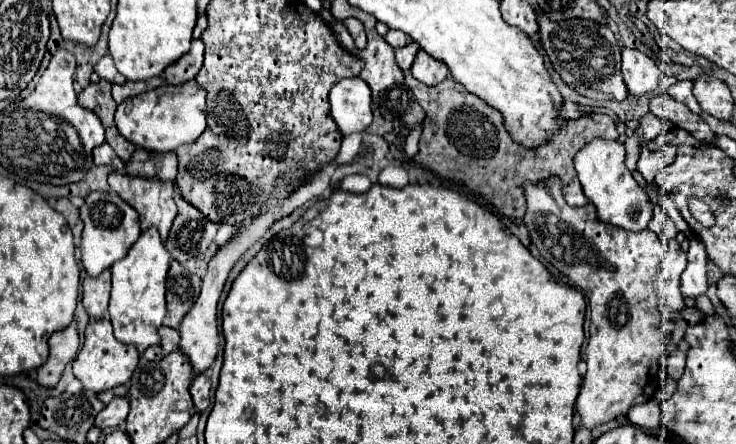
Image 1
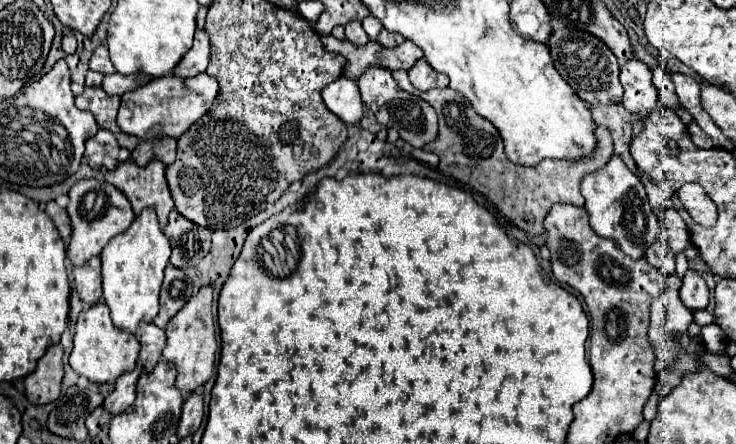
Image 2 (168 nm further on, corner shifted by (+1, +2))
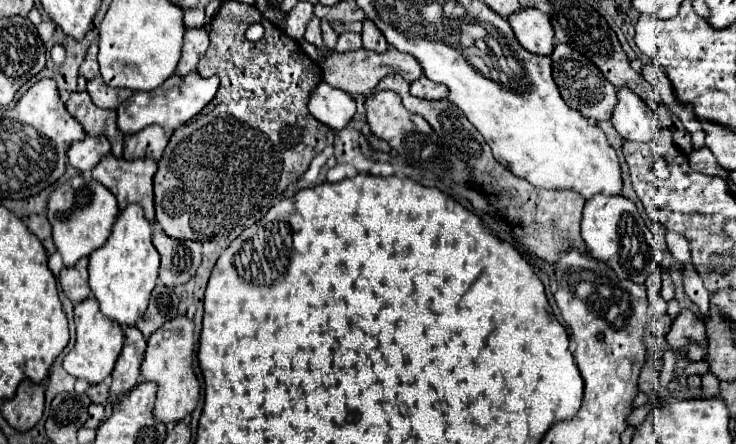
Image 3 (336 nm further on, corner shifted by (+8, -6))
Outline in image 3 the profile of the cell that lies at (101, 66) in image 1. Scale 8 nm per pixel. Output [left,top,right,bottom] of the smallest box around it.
[80,44,100,80]

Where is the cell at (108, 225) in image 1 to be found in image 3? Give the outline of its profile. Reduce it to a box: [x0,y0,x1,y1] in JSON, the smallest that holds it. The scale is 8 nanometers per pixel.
[46,174,120,266]

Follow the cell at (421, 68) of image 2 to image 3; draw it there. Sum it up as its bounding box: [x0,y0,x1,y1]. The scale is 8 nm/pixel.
[410,76,448,100]

